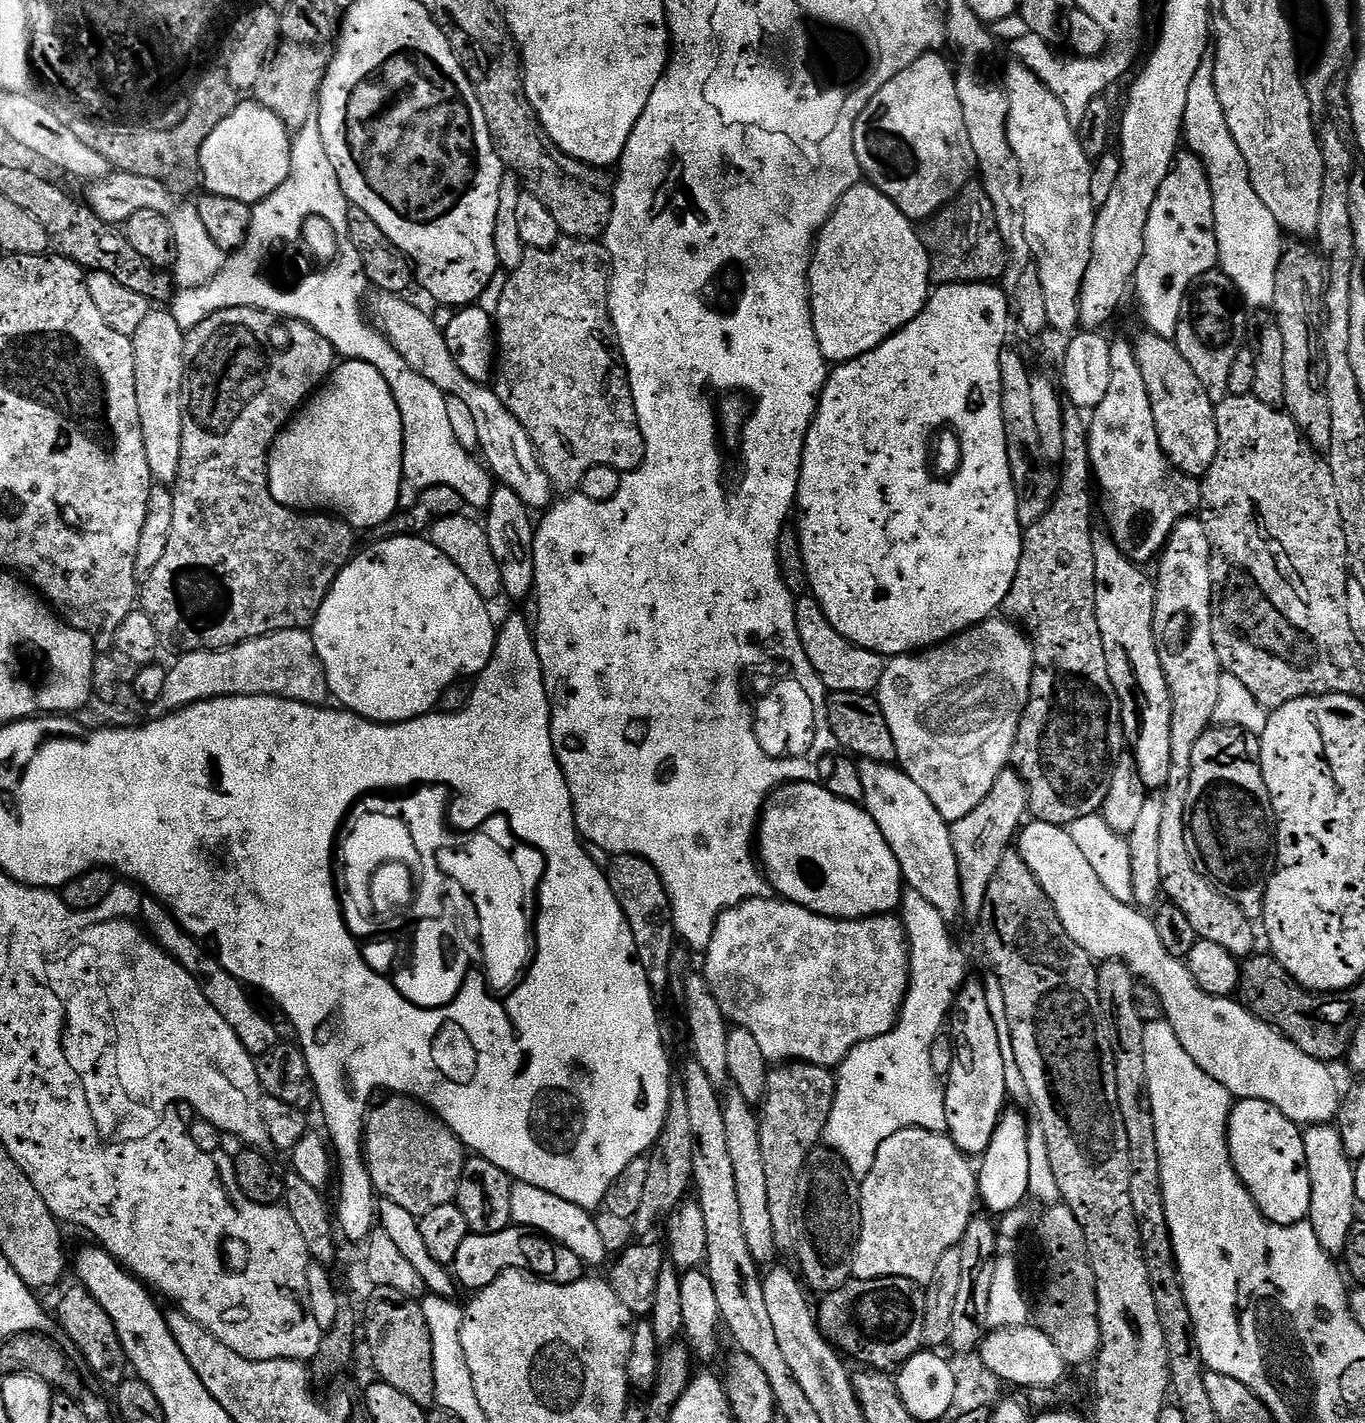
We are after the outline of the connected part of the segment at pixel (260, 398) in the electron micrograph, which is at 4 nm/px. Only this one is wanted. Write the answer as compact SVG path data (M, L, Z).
M227 308L226 310L218 310L214 314L210 314L210 318L206 318L206 322L198 322L198 326L187 329L184 338L184 385L182 386L182 394L184 395L184 417L182 418L182 458L178 466L178 478L174 485L172 497L174 498L174 518L170 527L169 542L166 550L163 551L162 558L158 564L146 575L146 579L142 584L142 610L146 614L150 614L150 618L154 622L154 626L158 630L161 641L176 640L176 644L180 647L181 653L199 652L201 650L215 650L225 646L239 644L241 640L253 640L259 636L265 636L271 632L281 632L282 630L290 630L291 628L311 629L312 624L316 620L318 610L322 606L325 594L330 590L330 586L336 581L336 575L345 568L354 555L354 549L357 547L356 536L351 524L343 518L337 518L332 514L305 514L303 511L288 508L285 504L280 504L274 498L274 494L270 494L270 482L268 481L268 454L272 444L280 435L281 428L292 419L294 413L303 405L304 401L312 395L314 389L323 384L329 376L332 375L333 368L338 363L336 351L330 346L330 342L326 342L326 338L322 338L322 334L318 334L318 330L314 330L306 322L295 320L289 316L275 316L272 312L267 312L261 308Z

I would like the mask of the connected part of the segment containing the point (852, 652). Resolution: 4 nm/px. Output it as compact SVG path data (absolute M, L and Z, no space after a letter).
M804 594L796 600L796 625L798 638L802 642L802 650L806 650L806 658L810 666L820 676L825 689L833 692L866 692L875 693L876 687L882 682L882 674L886 663L885 657L877 652L866 650L854 642L850 642L826 618L822 606L815 596Z

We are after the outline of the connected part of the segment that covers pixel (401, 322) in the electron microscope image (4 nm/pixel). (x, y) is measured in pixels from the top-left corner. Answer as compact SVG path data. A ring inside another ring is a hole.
M377 291L375 295L371 297L372 304L370 300L371 323L394 345L398 354L402 354L402 358L406 358L406 362L410 362L410 366L418 370L418 374L422 374L422 378L437 384L445 394L462 398L462 402L470 406L474 422L478 425L479 451L484 452L483 459L493 477L501 485L514 490L530 510L547 509L554 500L554 485L541 466L530 434L522 426L522 422L518 422L518 418L510 414L495 390L481 381L471 380L466 374L462 374L462 370L458 370L458 362L454 362L446 346L444 330L434 324L427 311L424 313L418 305L411 304L404 300L408 298L395 292Z

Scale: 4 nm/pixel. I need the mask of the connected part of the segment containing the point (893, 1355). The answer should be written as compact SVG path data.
M883 1276L873 1280L848 1280L841 1288L835 1288L827 1293L824 1300L818 1304L818 1323L820 1331L828 1337L837 1349L849 1352L856 1360L861 1360L861 1365L869 1369L891 1373L899 1369L900 1365L915 1356L924 1348L922 1330L926 1322L925 1289L913 1280L898 1278L897 1276Z

